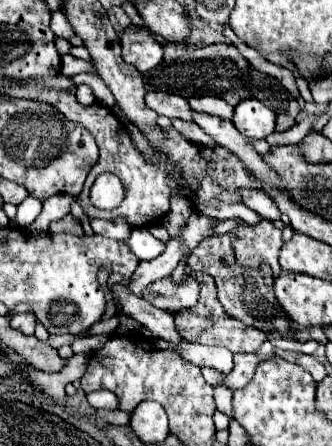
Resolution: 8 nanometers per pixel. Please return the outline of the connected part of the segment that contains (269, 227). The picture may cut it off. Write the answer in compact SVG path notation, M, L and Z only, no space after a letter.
M262 218L258 224L242 224L232 230L236 238L232 242L236 262L246 268L256 268L260 264L268 264L272 274L278 276L282 270L279 265L279 252L283 245L282 230L274 222Z

